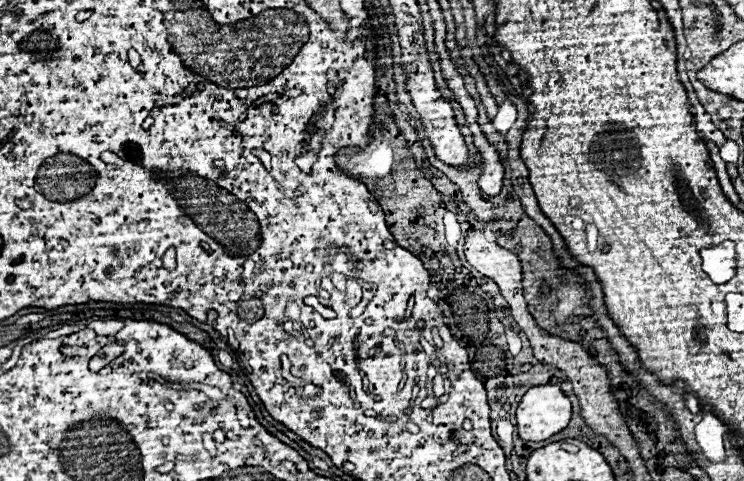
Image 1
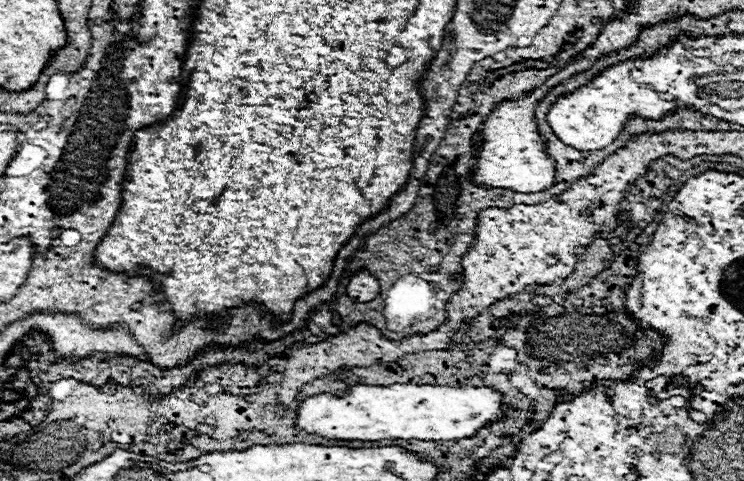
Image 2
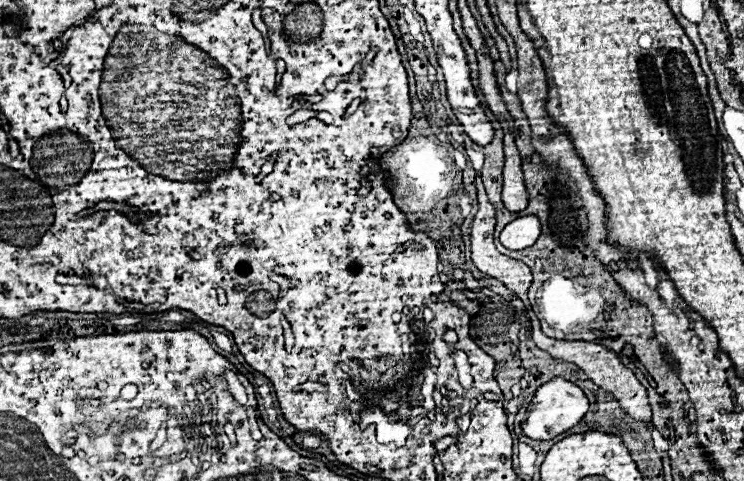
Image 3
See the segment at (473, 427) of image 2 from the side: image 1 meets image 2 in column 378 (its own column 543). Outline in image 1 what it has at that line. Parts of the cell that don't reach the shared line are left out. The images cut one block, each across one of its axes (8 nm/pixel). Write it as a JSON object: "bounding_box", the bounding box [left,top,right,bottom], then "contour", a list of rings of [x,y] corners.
{"bounding_box":[516,386,572,442],"contour":[[[534,386],[522,396],[516,408],[518,434],[526,442],[542,442],[564,430],[570,414],[572,404],[560,386]]]}

